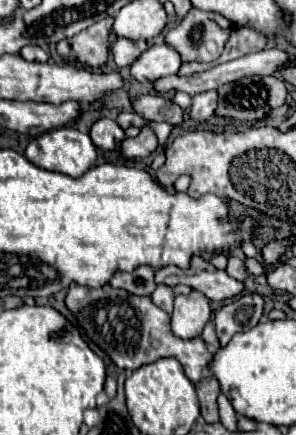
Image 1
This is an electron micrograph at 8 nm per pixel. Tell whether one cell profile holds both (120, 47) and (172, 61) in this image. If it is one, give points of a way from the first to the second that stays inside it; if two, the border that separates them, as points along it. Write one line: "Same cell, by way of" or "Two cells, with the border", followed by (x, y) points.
Two cells, with the border (130, 67), (147, 50), (148, 46)

